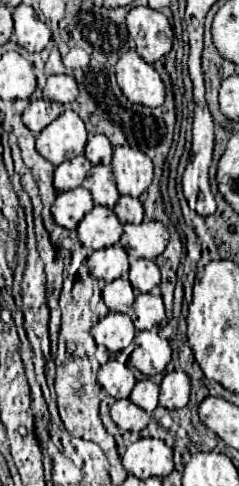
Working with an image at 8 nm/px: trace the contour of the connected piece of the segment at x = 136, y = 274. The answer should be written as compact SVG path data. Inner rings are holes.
M132 259L130 261L130 283L140 293L150 293L160 285L160 269L152 259Z

